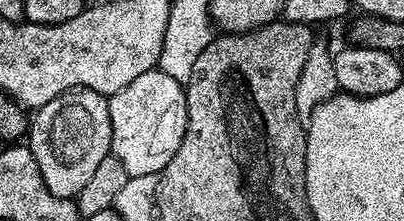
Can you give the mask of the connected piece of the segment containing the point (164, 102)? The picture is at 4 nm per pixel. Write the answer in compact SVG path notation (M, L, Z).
M159 68L142 72L130 80L126 88L108 98L110 128L112 129L111 157L126 168L129 178L160 174L174 160L174 152L184 143L188 109L186 90L178 80L166 76Z

